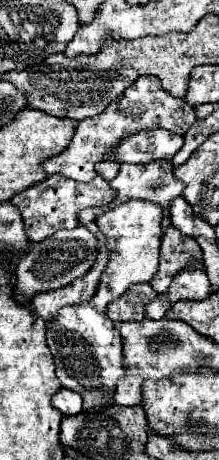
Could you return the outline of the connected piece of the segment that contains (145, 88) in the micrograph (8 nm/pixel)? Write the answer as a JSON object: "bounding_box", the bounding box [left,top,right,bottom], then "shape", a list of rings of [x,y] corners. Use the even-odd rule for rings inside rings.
{"bounding_box":[42,75,196,181],"shape":[[[140,75],[140,79],[136,79],[132,83],[132,87],[128,87],[128,91],[124,91],[116,101],[112,101],[106,111],[102,111],[100,115],[92,117],[92,119],[82,119],[74,131],[74,137],[70,141],[70,145],[60,153],[54,155],[50,159],[46,159],[42,163],[46,173],[62,173],[74,181],[92,181],[96,175],[96,163],[104,159],[104,155],[128,133],[132,131],[140,131],[140,129],[168,129],[174,131],[178,135],[184,135],[188,131],[188,127],[192,127],[192,123],[196,121],[196,113],[194,109],[184,103],[184,99],[176,99],[172,95],[168,95],[168,91],[164,91],[160,87],[160,81],[154,75]]]}

